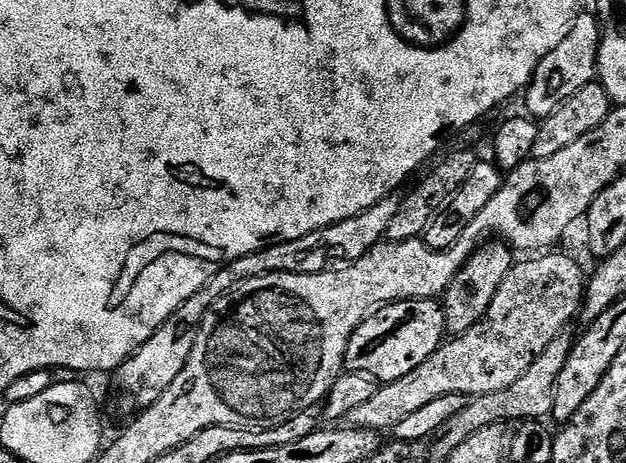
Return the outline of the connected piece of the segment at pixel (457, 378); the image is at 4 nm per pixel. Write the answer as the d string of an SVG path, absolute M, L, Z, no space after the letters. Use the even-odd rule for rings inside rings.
M546 252L541 256L531 257L534 258L531 262L519 261L515 264L508 276L504 276L500 292L496 292L496 297L492 299L492 308L488 308L484 320L480 320L476 328L468 328L468 332L443 341L438 350L432 352L432 356L428 356L428 360L424 360L420 368L412 368L408 376L400 376L400 380L379 385L376 396L371 396L364 405L348 412L345 425L352 430L390 432L396 424L400 424L400 420L404 420L404 416L417 412L432 400L440 400L440 396L463 394L469 400L478 398L481 394L500 392L516 384L516 380L520 380L520 376L524 376L524 372L532 368L536 359L563 334L567 329L566 325L573 318L579 317L586 296L587 271L582 271L582 266L576 259L569 258L566 254L554 253L558 252Z

